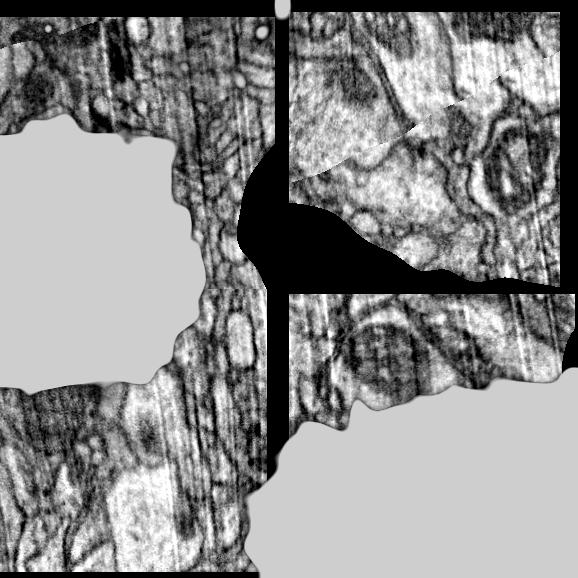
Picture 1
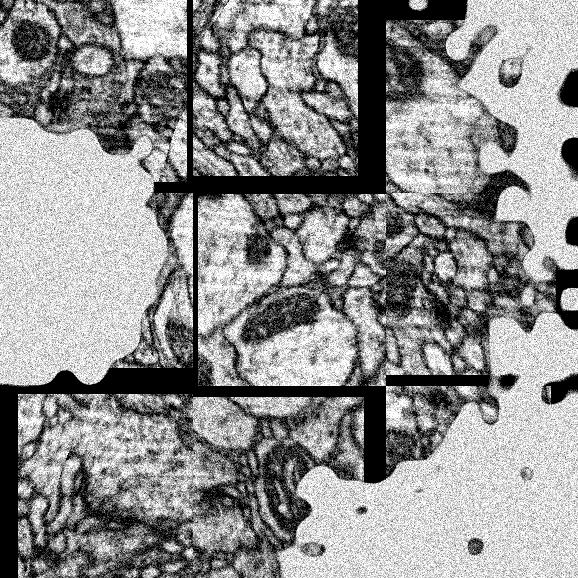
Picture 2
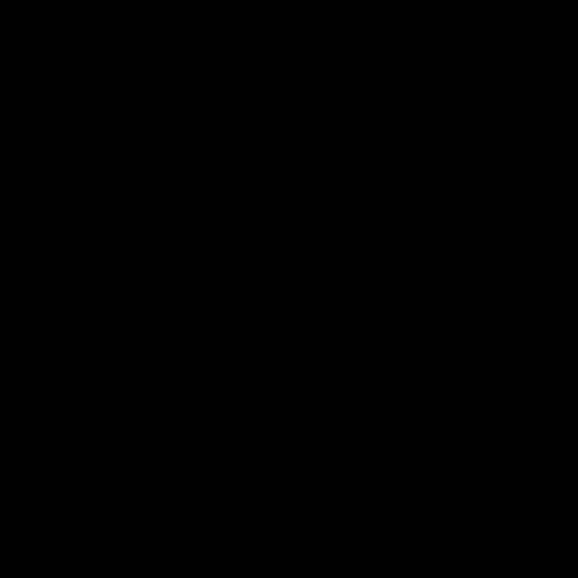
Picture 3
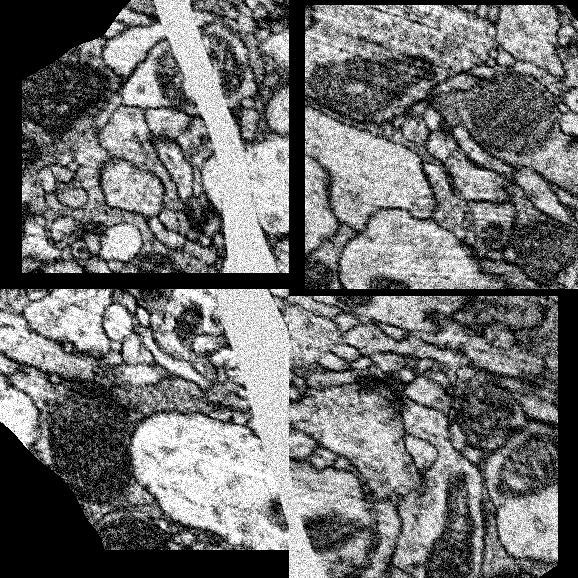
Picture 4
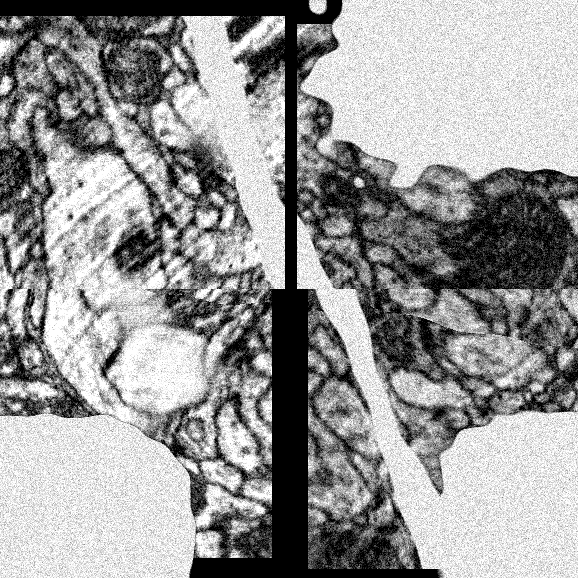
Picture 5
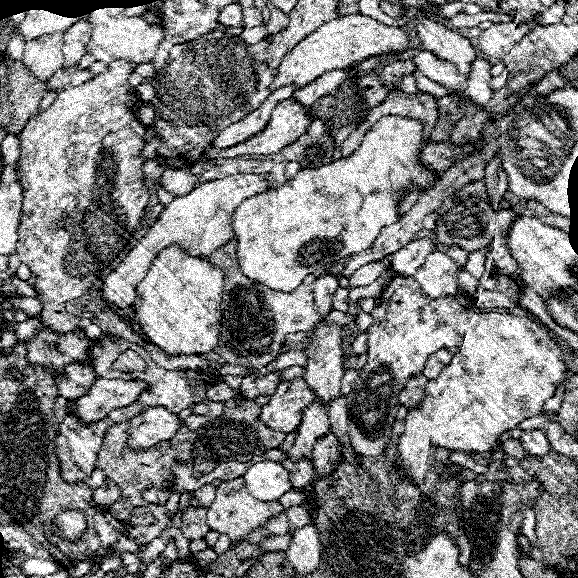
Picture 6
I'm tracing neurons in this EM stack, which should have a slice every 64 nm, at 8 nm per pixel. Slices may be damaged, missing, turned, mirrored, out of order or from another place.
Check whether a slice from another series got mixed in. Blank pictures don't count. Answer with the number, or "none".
none

